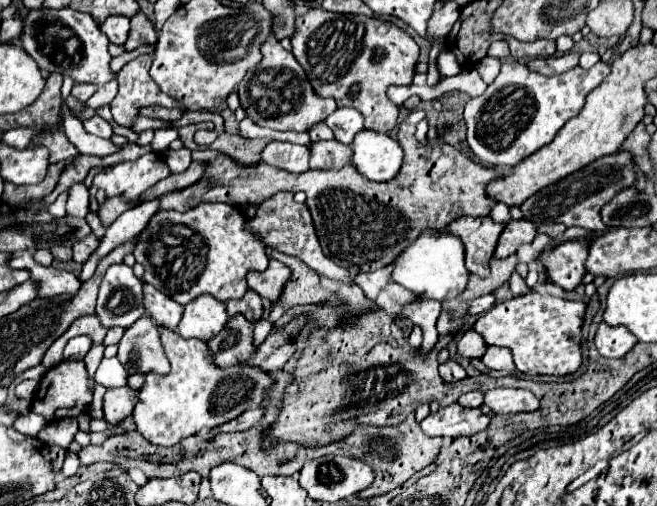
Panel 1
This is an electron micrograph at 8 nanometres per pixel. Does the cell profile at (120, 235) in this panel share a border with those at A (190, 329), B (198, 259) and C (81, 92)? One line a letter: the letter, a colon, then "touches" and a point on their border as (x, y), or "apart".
A: apart
B: touches (146, 224)
C: apart

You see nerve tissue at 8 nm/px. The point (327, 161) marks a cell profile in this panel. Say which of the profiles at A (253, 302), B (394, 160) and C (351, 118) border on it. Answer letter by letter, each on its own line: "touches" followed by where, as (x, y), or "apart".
A: apart
B: touches (352, 154)
C: touches (341, 142)

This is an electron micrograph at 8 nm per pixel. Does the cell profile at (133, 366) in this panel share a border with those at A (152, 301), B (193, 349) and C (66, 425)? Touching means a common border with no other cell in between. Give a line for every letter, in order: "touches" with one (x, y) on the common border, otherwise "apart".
A: touches (152, 319)
B: touches (165, 354)
C: apart

